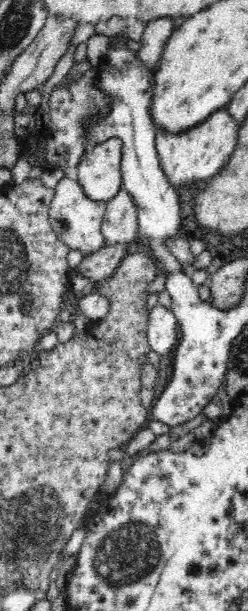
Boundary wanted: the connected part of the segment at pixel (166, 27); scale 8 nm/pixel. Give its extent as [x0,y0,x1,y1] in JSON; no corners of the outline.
[138,18,177,68]

